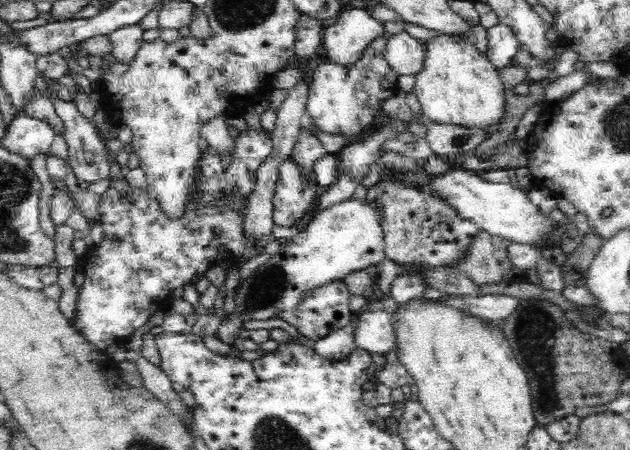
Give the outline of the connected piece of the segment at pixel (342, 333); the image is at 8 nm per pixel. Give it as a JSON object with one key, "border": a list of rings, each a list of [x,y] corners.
{"border":[[[352,319],[347,327],[333,331],[323,339],[313,342],[313,349],[325,359],[346,359],[356,349],[355,331],[356,321]]]}

